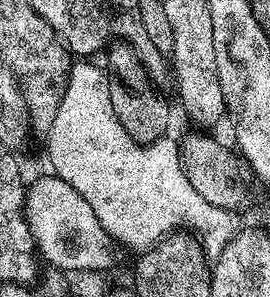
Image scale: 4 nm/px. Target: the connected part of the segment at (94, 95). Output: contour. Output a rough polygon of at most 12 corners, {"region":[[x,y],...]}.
{"region":[[68,68],[46,133],[54,175],[151,251],[171,231],[217,260],[239,214],[186,181],[180,145],[135,143],[110,75]]}

